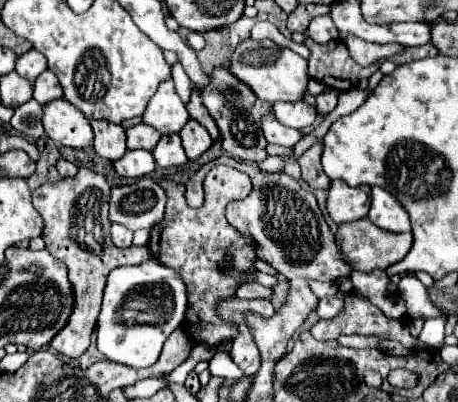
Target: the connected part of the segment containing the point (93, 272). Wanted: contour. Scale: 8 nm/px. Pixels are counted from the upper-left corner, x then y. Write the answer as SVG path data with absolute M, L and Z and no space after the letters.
M81 167L75 177L45 183L33 191L33 207L43 217L43 241L45 249L67 265L69 281L73 287L73 309L67 325L49 343L57 353L69 359L79 359L89 347L91 333L95 329L97 313L101 307L105 279L111 269L121 265L139 265L151 259L147 247L119 249L113 245L109 235L109 183L103 175Z

